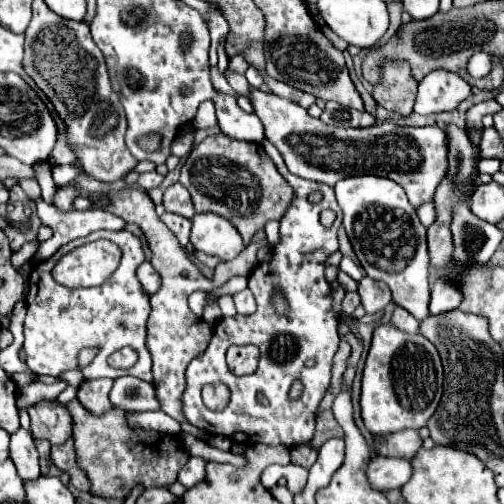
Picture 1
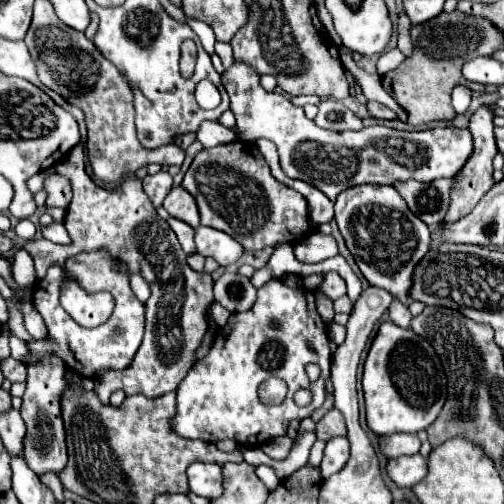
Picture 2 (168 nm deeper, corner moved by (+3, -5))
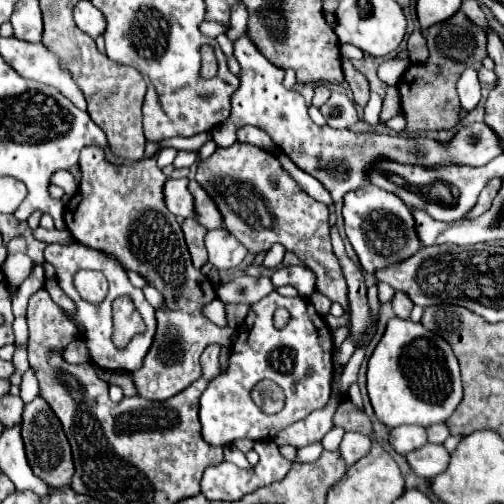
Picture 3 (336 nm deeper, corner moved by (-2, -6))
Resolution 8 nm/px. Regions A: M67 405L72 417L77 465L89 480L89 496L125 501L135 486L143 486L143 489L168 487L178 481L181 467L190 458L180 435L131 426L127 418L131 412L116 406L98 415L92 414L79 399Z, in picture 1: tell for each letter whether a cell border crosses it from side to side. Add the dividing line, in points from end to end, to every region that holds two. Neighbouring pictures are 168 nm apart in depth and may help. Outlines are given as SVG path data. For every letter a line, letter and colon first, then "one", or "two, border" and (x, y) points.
A: one

